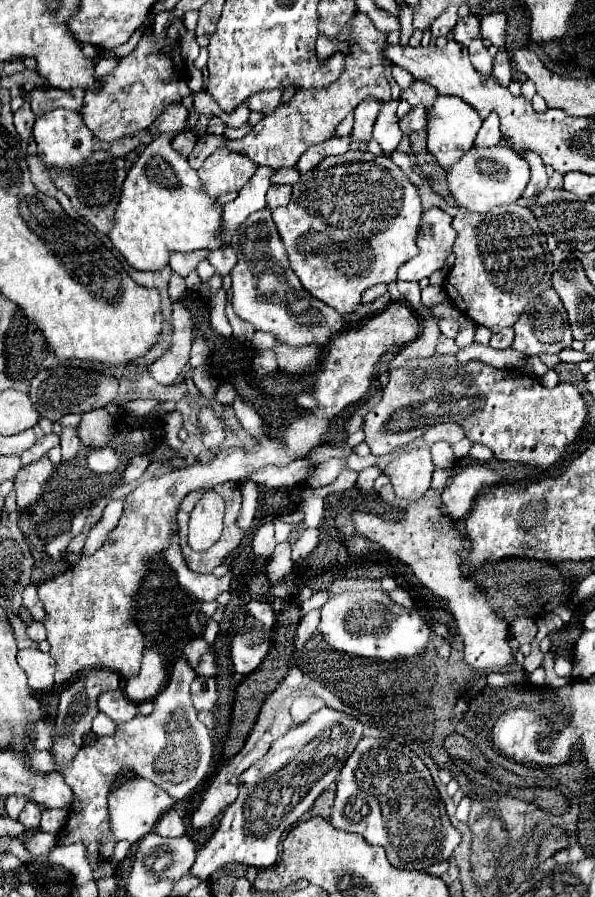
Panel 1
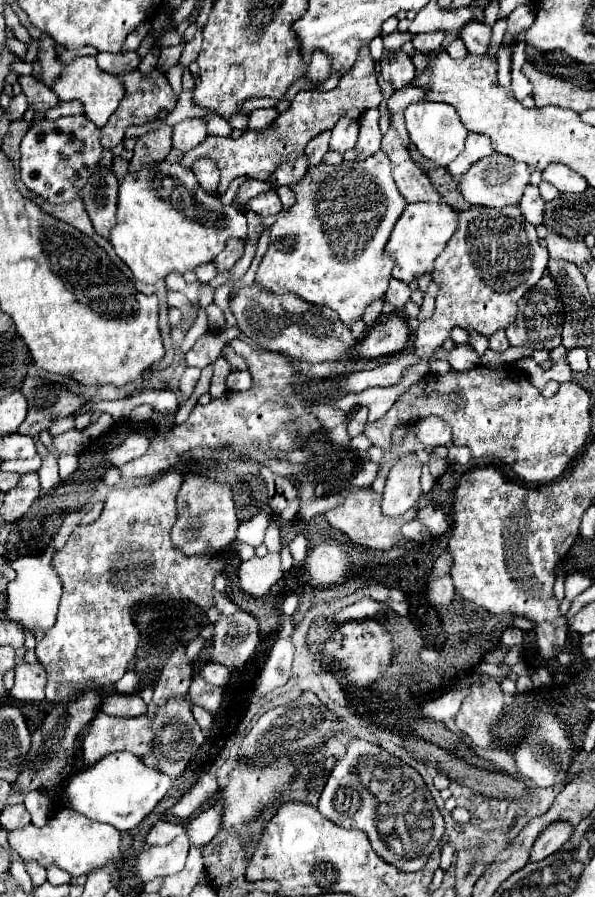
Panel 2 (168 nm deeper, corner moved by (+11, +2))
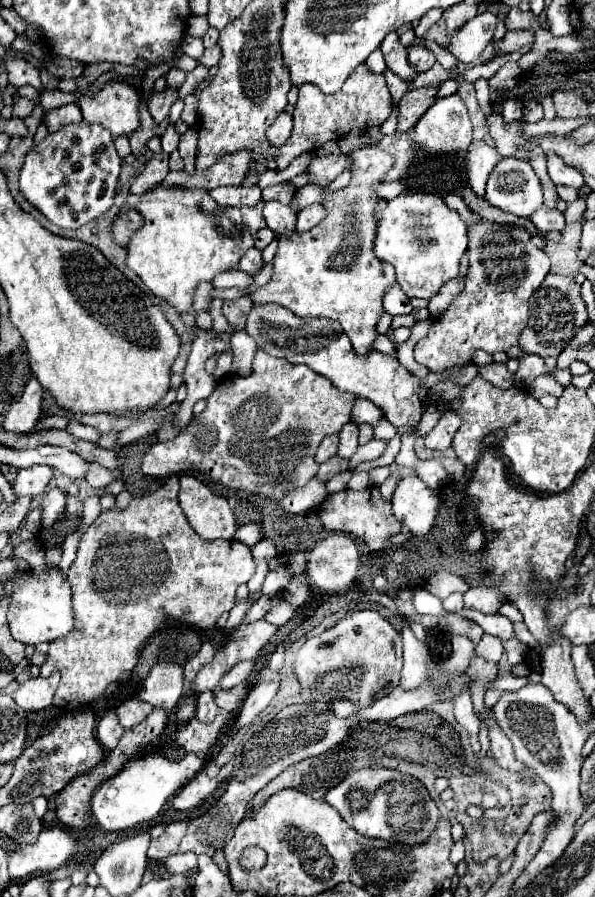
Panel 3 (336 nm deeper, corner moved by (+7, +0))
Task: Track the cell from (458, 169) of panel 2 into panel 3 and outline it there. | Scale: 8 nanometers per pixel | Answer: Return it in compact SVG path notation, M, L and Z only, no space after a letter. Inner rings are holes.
M477 140L469 146L469 150L463 154L463 164L467 172L469 186L477 196L485 194L485 182L493 166L499 162L499 154L493 146Z

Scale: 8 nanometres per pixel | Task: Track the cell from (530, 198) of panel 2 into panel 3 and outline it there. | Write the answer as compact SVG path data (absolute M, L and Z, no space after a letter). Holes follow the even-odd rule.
M541 206L531 218L533 226L539 230L539 232L549 232L549 230L563 230L565 226L565 218L559 210L555 208L547 208L547 206Z

